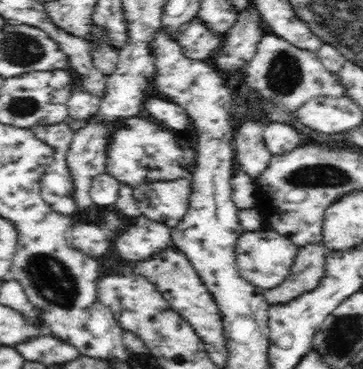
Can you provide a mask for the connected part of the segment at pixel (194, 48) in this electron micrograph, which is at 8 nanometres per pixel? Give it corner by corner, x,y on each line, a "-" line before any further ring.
196,17
188,26
185,26
178,34
177,42
182,48
183,54
188,59
209,61
216,55
217,49
222,47
225,37
216,36
208,30
208,26
202,19

